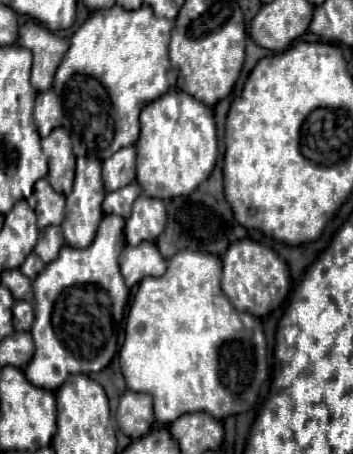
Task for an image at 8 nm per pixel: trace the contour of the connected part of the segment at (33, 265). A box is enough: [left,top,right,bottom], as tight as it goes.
[19,253,45,279]

